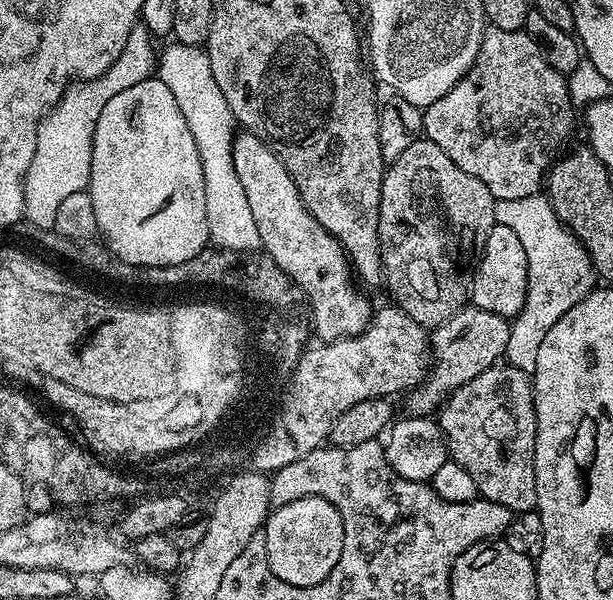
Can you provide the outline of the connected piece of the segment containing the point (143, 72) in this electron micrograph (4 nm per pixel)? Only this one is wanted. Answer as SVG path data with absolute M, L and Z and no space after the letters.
M134 26L128 36L128 44L124 44L124 52L116 56L116 64L112 64L112 68L108 68L108 72L99 78L71 82L62 93L62 99L38 123L36 152L32 156L32 164L28 164L24 180L27 185L26 199L34 222L46 226L54 218L55 206L62 198L74 193L74 190L89 187L96 120L100 120L100 112L104 112L112 96L124 92L124 88L132 88L132 84L140 84L155 73L154 45L155 39L145 26Z

